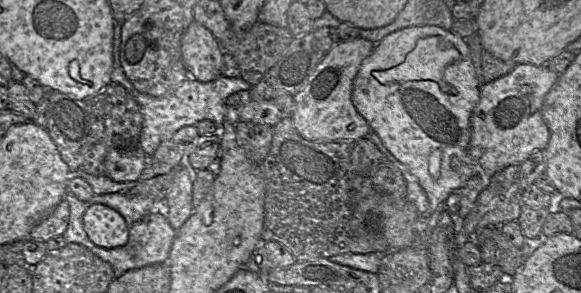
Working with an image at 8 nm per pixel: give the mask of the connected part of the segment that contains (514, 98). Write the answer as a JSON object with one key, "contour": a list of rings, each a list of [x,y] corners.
{"contour":[[[517,64],[508,74],[481,87],[480,100],[472,115],[472,136],[468,156],[483,172],[492,176],[510,166],[520,165],[535,150],[545,150],[550,139],[541,109],[559,74],[547,65]]]}

